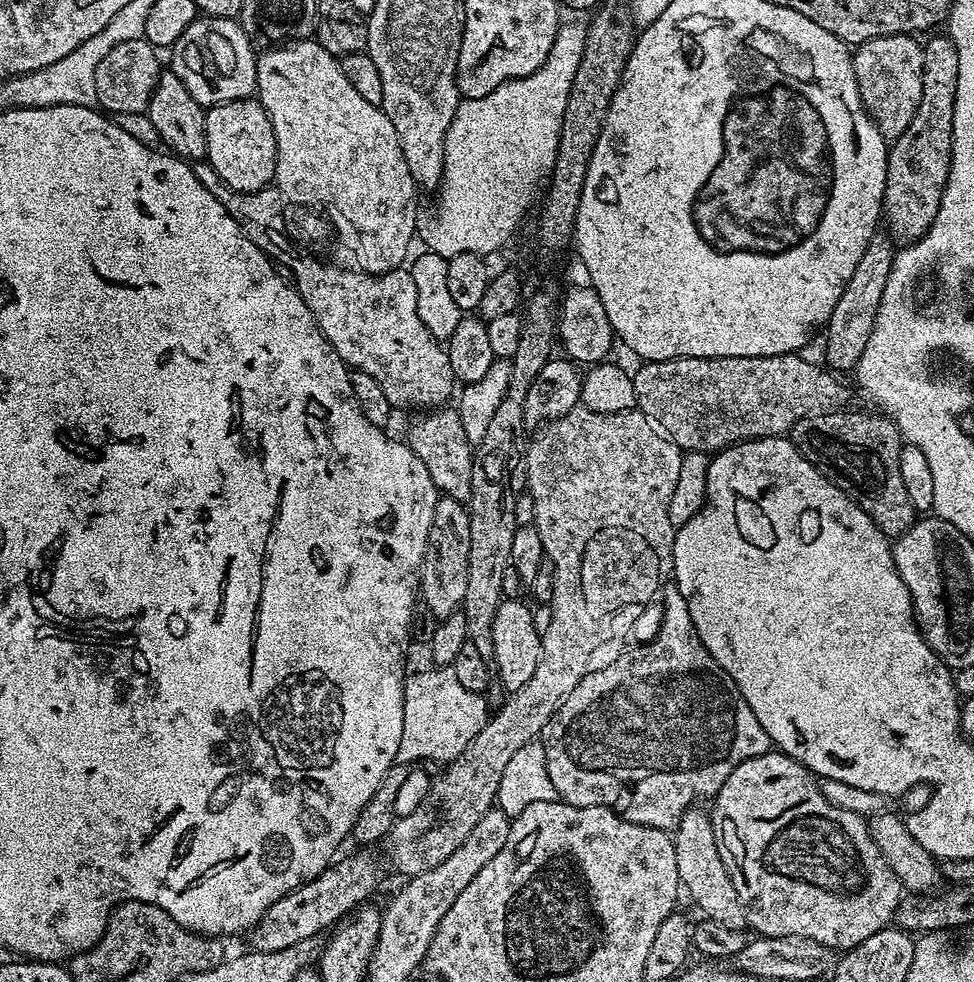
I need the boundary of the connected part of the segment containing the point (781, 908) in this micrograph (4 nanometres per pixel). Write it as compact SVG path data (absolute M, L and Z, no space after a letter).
M769 750L758 758L746 758L722 782L711 804L718 854L722 854L738 898L742 898L748 928L753 933L814 938L814 942L822 942L827 948L847 950L893 923L902 889L894 870L886 866L886 858L874 846L867 819L830 806L817 777L785 752Z

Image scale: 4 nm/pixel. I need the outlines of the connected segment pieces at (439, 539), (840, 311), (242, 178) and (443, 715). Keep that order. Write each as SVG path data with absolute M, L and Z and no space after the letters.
M441 495L434 506L430 534L420 567L419 599L430 606L434 618L441 622L461 611L466 598L466 570L470 570L470 518L461 501Z
M877 234L870 238L866 251L858 261L858 267L854 274L850 274L850 282L846 282L846 290L842 290L838 303L834 305L834 314L830 314L823 333L824 356L828 359L826 364L829 369L855 369L862 350L866 350L866 342L870 338L870 330L874 330L878 306L882 302L882 290L886 290L886 282L890 278L892 259L897 254L893 241L883 235Z
M259 99L231 100L211 105L205 111L206 122L206 162L218 174L220 183L236 192L257 192L269 187L276 178L276 143L274 142L274 126L270 126L270 118L260 104Z
M451 665L431 669L414 675L411 673L404 682L402 742L399 743L396 756L397 761L402 764L420 760L434 760L446 764L455 760L490 718L490 706L485 695L463 686Z

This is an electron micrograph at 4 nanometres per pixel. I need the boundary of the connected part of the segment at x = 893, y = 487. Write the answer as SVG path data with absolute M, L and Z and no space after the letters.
M833 410L802 418L790 431L792 444L826 478L838 486L858 505L884 535L895 538L916 523L918 513L906 494L902 473L898 471L898 454L902 437L894 421L879 411L848 412Z

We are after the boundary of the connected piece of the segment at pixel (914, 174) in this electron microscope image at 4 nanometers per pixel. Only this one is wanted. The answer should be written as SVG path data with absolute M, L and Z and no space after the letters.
M929 35L922 50L922 102L897 140L888 149L886 190L882 209L883 227L888 227L897 245L913 244L926 234L938 212L952 161L954 94L958 86L958 50L946 35Z

